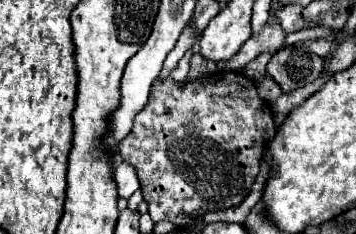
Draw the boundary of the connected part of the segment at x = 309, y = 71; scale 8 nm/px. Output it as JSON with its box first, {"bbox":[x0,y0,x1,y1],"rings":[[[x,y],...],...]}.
{"bbox":[267,46,323,92],"rings":[[[297,46],[281,48],[267,64],[267,74],[279,84],[283,92],[297,90],[319,78],[323,70],[323,58],[303,52]]]}

